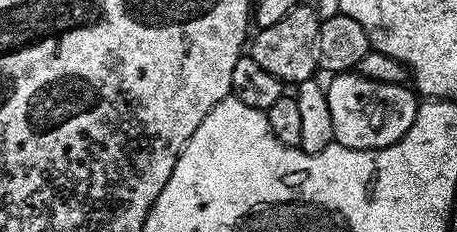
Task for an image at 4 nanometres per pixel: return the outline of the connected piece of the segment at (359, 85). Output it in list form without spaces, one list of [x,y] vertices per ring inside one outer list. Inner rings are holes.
[[[337,73],[327,83],[327,105],[331,105],[333,138],[353,151],[377,151],[397,143],[415,121],[419,99],[408,86],[400,83],[371,81],[359,73]]]

